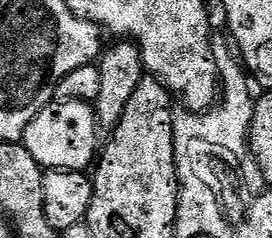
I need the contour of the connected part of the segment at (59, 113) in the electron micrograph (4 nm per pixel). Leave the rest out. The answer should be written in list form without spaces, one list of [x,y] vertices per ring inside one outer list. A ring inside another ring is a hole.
[[[57,100],[45,107],[28,124],[22,138],[22,144],[45,170],[74,169],[84,171],[89,168],[88,164],[90,164],[89,166],[93,164],[98,153],[96,129],[98,130],[96,110],[89,102]]]

